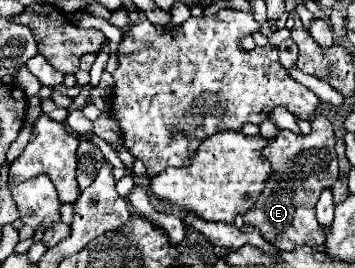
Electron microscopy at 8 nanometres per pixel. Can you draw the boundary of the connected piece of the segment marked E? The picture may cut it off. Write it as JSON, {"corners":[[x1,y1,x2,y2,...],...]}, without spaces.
{"corners":[[321,113,315,115,307,135,281,129,269,139,267,149,261,149,261,155,271,163,271,177,259,201,249,209,249,225,257,227,263,237,281,251,293,251,301,245,321,247,325,235,315,217,315,203,321,191,331,187,339,177,331,121]]}

